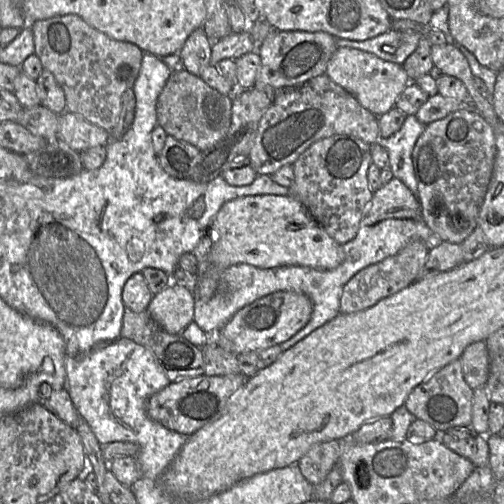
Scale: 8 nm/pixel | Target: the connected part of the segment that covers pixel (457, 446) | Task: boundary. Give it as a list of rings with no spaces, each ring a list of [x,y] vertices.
[[[471,427],[450,428],[441,432],[438,438],[447,448],[470,460],[476,468],[489,464],[487,439]]]

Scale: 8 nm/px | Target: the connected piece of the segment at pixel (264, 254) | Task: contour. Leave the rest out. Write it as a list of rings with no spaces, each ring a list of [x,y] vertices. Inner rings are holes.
[[[264,194],[230,200],[220,208],[214,217],[207,235],[212,241],[208,256],[209,266],[201,276],[197,276],[194,292],[196,297],[203,300],[209,300],[215,294],[221,274],[232,265],[244,263],[262,269],[299,265],[330,270],[339,266],[344,259],[342,245],[331,238],[306,207],[291,195]]]

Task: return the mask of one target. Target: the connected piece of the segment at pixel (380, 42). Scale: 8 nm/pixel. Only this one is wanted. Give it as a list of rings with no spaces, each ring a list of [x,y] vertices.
[[[391,28],[385,33],[364,41],[336,39],[336,45],[369,52],[384,61],[403,65],[409,55],[415,51],[423,36],[425,32],[408,34]]]

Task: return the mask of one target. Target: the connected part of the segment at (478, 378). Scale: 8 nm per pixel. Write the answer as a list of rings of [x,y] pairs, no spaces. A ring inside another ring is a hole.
[[[485,341],[468,345],[459,359],[467,384],[473,390],[485,386],[489,375],[489,356]]]

